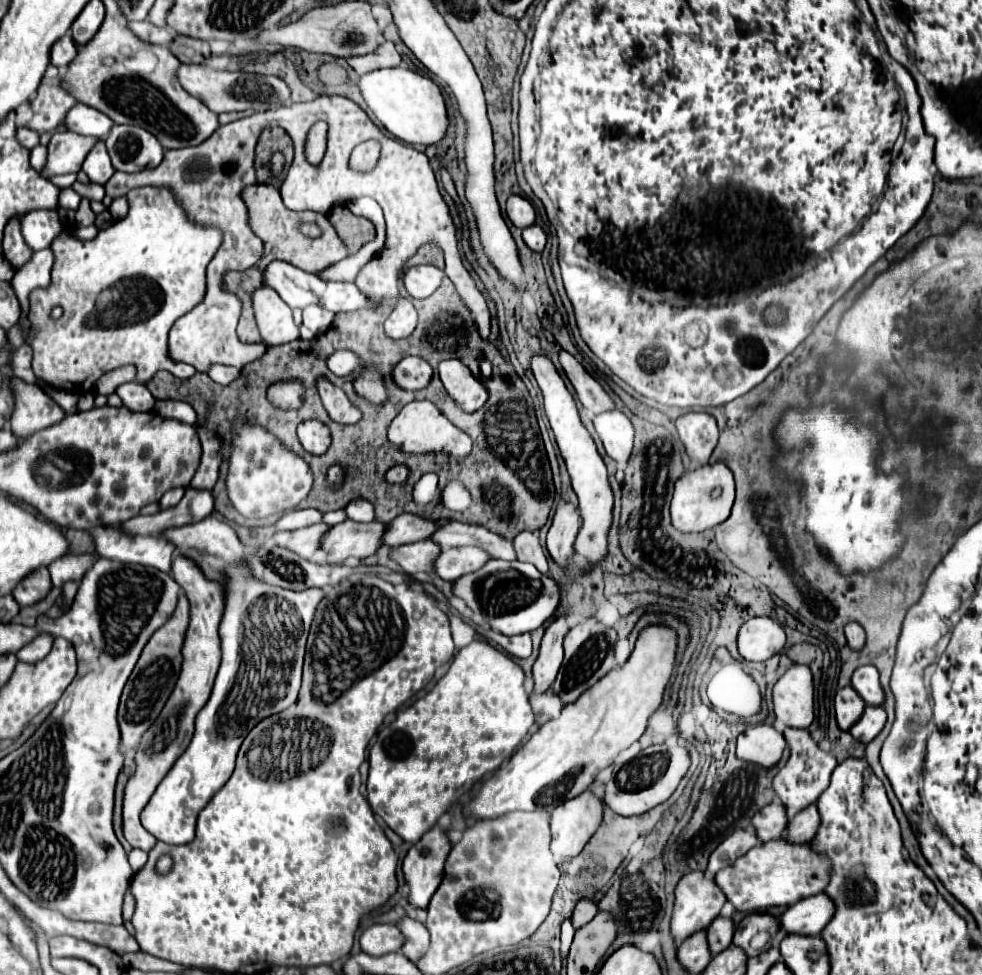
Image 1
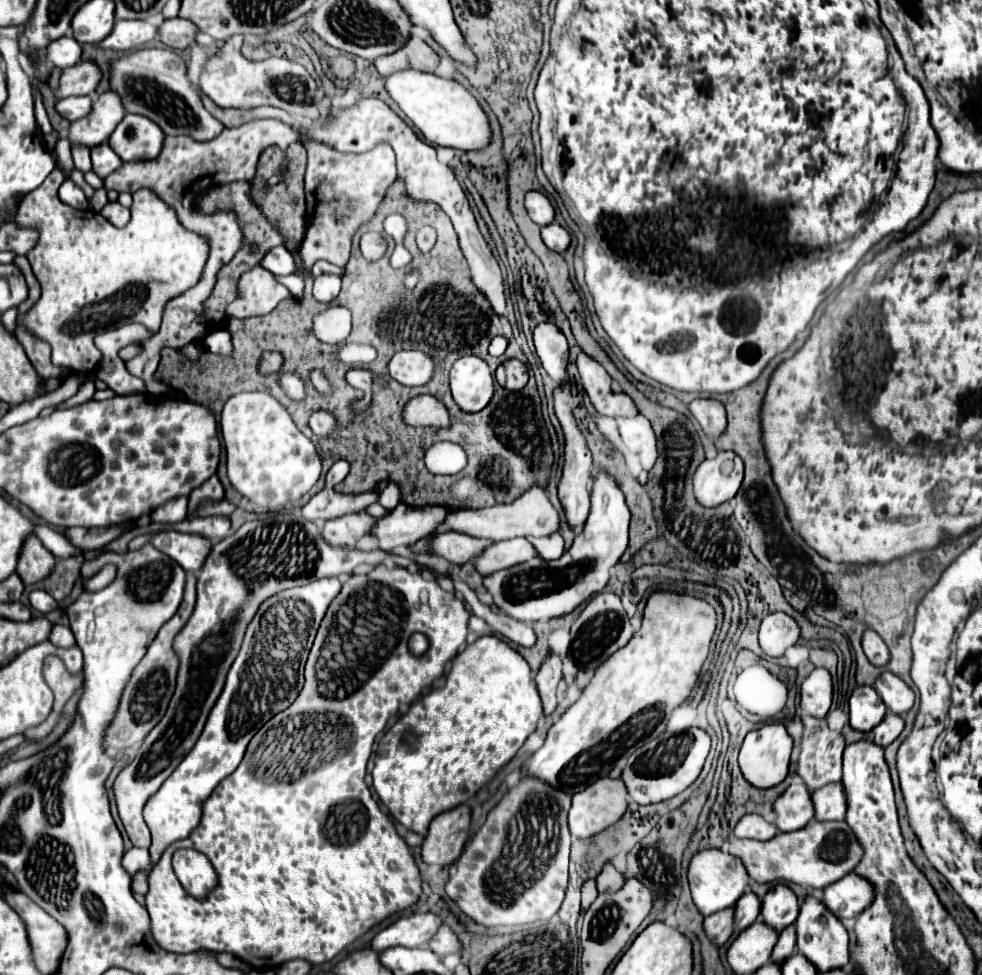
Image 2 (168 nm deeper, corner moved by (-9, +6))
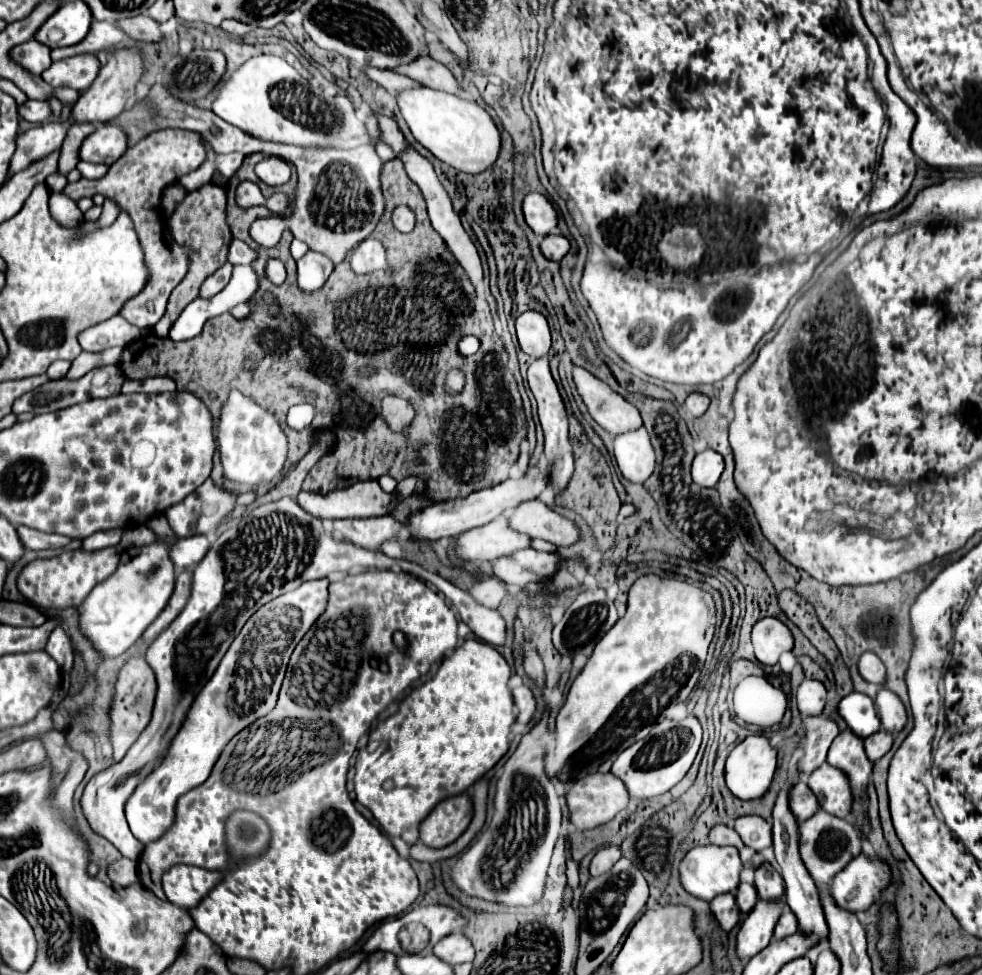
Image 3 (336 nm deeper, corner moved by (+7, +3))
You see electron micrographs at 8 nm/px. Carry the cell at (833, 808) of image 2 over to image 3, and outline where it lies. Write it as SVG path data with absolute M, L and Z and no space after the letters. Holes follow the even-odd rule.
M822 763L808 779L810 789L816 793L820 805L824 811L840 817L840 819L848 819L848 807L852 807L852 789L848 787L848 777L844 777L844 773L838 767L832 767L828 763Z

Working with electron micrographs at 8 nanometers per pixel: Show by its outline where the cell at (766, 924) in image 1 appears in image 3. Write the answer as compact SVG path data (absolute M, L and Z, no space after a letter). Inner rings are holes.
M762 863L756 869L754 885L758 889L760 899L770 901L770 899L780 899L784 895L784 881L782 881L780 873L770 863Z

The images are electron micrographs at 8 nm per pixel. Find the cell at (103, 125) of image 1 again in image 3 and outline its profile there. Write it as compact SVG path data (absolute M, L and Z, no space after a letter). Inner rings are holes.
M26 101L18 107L22 119L30 123L46 123L50 119L50 105L46 101Z

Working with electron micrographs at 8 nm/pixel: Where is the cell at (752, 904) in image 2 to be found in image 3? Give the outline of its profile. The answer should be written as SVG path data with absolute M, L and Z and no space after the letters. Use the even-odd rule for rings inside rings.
M740 883L740 887L736 889L736 901L738 901L740 911L748 913L756 905L756 901L758 901L756 887L752 883Z

